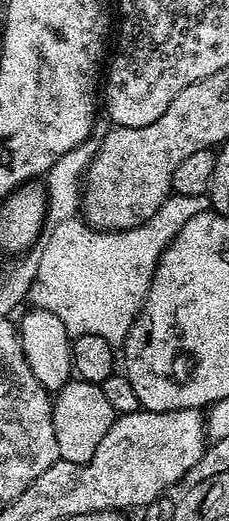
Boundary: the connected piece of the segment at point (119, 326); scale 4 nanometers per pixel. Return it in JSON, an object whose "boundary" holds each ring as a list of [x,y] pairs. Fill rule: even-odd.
{"boundary":[[[171,194],[169,199],[164,201],[164,205],[160,209],[156,209],[156,213],[152,213],[152,217],[148,217],[148,221],[144,221],[138,227],[132,229],[124,229],[123,231],[99,231],[97,227],[91,227],[86,222],[85,218],[75,217],[68,221],[60,221],[53,224],[49,229],[50,236],[46,239],[46,244],[42,247],[42,252],[36,255],[38,264],[36,265],[36,277],[30,286],[28,296],[29,302],[34,307],[44,309],[48,313],[56,313],[56,317],[60,317],[60,322],[63,323],[64,329],[72,337],[87,335],[88,333],[96,333],[96,337],[104,337],[110,343],[115,345],[125,344],[128,333],[132,329],[132,325],[136,321],[136,317],[140,313],[140,309],[146,304],[146,294],[150,291],[152,285],[152,277],[156,273],[156,265],[160,261],[160,257],[164,253],[164,249],[176,237],[176,233],[180,233],[180,229],[184,229],[184,225],[188,225],[188,221],[192,221],[192,217],[196,217],[200,213],[211,210],[210,196],[205,195],[176,195]]]}

